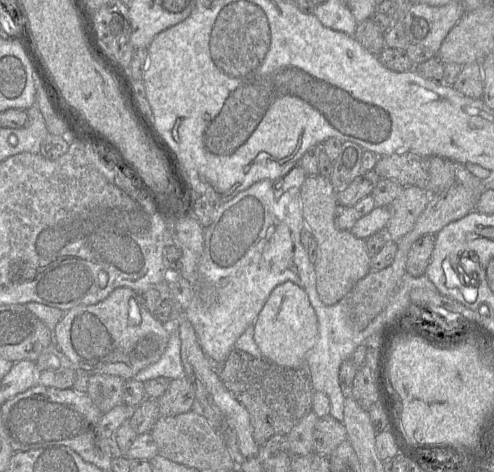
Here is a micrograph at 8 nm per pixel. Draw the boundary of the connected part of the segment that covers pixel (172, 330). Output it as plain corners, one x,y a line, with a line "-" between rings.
173,318
164,324
169,332
167,347
160,359
138,372
133,379
146,382
158,377
165,377
169,380
186,377
181,362
181,339
179,336
179,320

